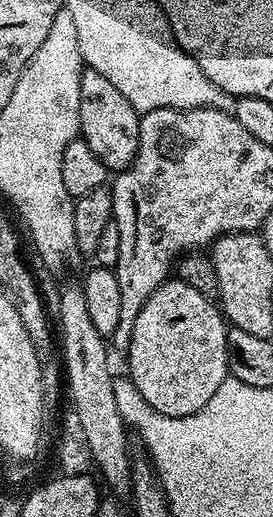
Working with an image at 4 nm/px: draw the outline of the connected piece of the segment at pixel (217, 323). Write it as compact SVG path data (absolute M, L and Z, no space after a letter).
M178 277L168 278L166 283L154 291L141 305L141 313L137 313L137 321L133 321L133 337L127 346L125 358L129 377L133 385L157 409L157 413L165 413L169 417L195 415L201 410L209 397L217 393L221 381L229 377L227 369L227 332L228 324L218 306L208 296L202 295L193 285L185 285Z

